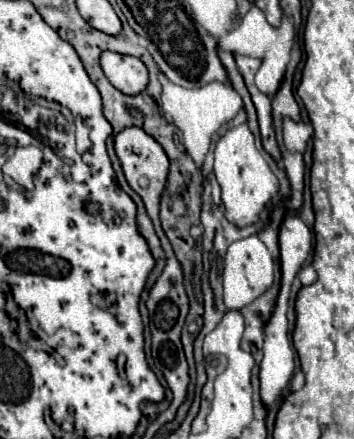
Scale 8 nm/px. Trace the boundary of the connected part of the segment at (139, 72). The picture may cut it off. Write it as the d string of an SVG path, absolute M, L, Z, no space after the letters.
M104 52L100 58L102 70L110 84L126 96L140 94L148 84L146 66L134 56L120 56L116 52Z

